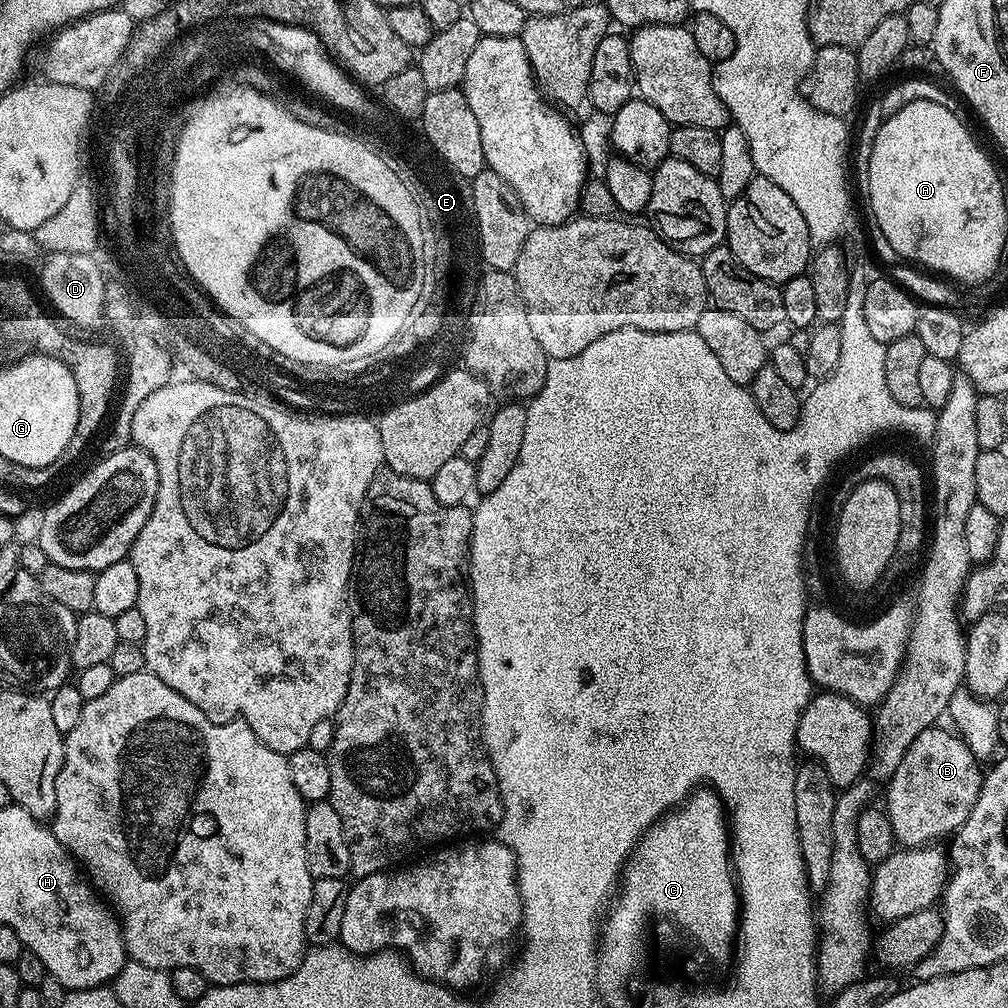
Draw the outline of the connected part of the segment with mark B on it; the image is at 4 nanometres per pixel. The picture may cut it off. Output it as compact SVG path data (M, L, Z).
M940 727L922 730L922 734L910 742L910 750L906 750L902 762L898 762L898 770L894 770L886 784L890 826L894 826L897 845L904 848L932 846L939 841L936 840L939 836L959 833L984 786L981 761L976 759L970 746L966 746L955 731Z

